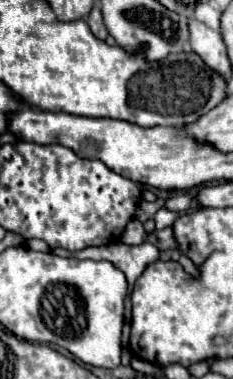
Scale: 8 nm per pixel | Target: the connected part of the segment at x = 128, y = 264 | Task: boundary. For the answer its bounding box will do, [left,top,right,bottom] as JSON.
[52,242,159,320]

